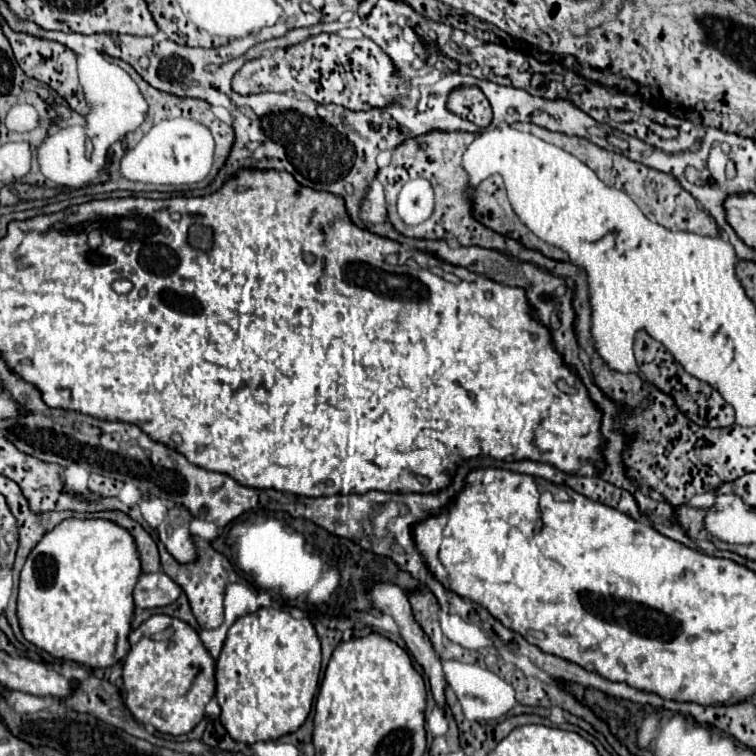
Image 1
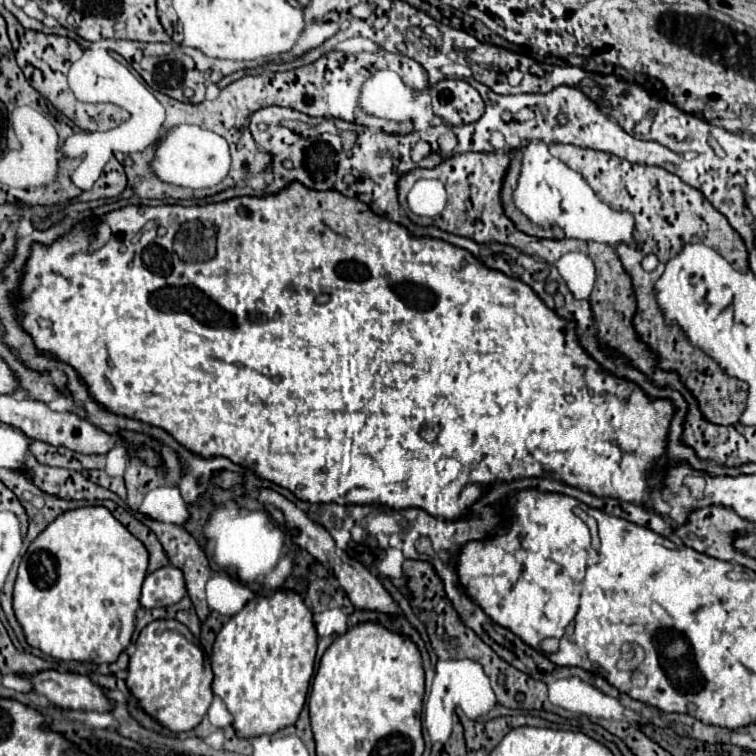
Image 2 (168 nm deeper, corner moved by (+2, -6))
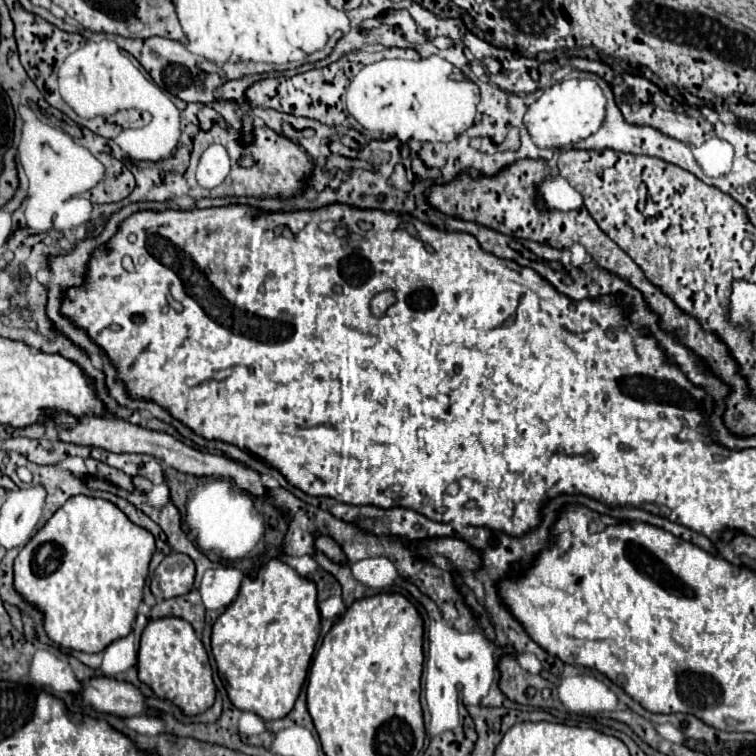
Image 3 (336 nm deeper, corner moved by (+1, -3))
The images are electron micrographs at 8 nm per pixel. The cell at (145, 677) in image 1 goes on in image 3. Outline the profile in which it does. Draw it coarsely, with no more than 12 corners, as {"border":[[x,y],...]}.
{"border":[[153,620],[139,680],[185,714],[215,702],[207,650],[185,620]]}

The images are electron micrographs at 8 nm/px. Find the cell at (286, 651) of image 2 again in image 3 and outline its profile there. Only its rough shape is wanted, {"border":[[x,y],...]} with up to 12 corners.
{"border":[[271,558],[211,650],[233,706],[291,712],[319,638],[317,586]]}

